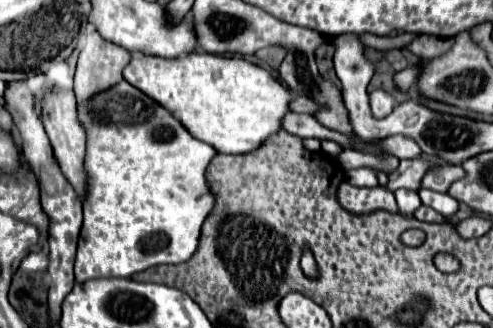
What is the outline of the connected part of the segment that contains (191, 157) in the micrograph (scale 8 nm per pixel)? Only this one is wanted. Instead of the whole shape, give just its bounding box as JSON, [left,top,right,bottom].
[75,81,215,281]

